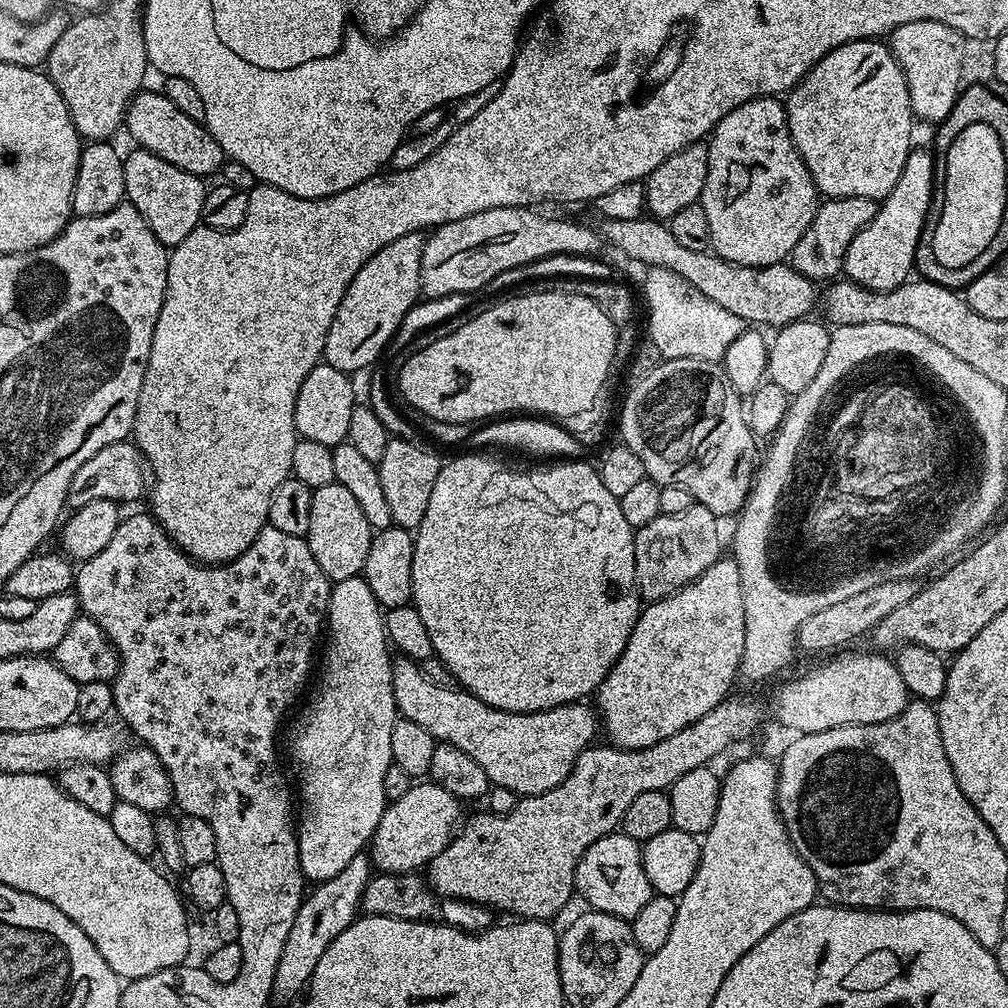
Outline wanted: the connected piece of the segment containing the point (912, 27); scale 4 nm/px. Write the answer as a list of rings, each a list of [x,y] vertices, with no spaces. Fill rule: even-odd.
[[[933,20],[906,22],[890,33],[890,47],[910,90],[912,115],[917,121],[929,120],[932,126],[950,114],[961,90],[960,73],[965,39],[950,26]]]

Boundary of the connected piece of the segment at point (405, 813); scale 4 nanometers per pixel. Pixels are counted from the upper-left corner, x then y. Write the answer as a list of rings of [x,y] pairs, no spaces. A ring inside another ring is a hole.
[[[416,782],[406,795],[391,801],[370,841],[370,859],[380,874],[419,873],[451,842],[461,823],[461,801],[450,790],[431,782]]]

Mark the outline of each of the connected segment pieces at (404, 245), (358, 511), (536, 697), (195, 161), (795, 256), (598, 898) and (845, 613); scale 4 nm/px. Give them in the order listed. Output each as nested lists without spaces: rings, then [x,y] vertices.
[[[411,232],[402,238],[394,238],[350,282],[342,302],[338,306],[338,314],[334,314],[334,322],[330,322],[330,334],[326,334],[326,346],[322,357],[323,363],[334,366],[334,370],[351,374],[363,367],[372,368],[375,360],[379,358],[380,351],[392,340],[392,335],[400,328],[404,315],[416,304],[416,299],[421,299],[420,267],[422,266],[422,250],[426,239],[424,232]]]
[[[333,482],[312,489],[310,530],[306,539],[310,546],[310,554],[314,554],[314,562],[322,566],[329,581],[354,578],[363,573],[373,535],[374,530],[370,522],[366,522],[366,514],[362,514],[362,506],[358,506],[358,501],[350,495],[346,486]]]
[[[473,451],[466,453],[465,456],[456,456],[453,460],[445,459],[441,463],[438,482],[434,482],[434,490],[430,494],[430,502],[426,506],[426,518],[422,518],[419,528],[415,529],[414,532],[416,542],[414,546],[414,586],[412,587],[410,603],[413,608],[418,610],[418,614],[422,614],[422,622],[430,633],[433,653],[450,669],[455,683],[463,691],[472,693],[473,696],[477,696],[482,702],[486,702],[492,708],[497,708],[503,712],[541,712],[554,706],[575,704],[583,701],[595,693],[596,689],[600,687],[600,683],[606,678],[608,671],[618,662],[622,650],[626,650],[626,642],[630,638],[630,634],[634,630],[634,626],[638,622],[642,611],[642,597],[636,590],[636,563],[634,562],[636,537],[634,529],[630,526],[630,522],[626,522],[626,517],[622,514],[622,506],[617,496],[610,494],[610,490],[606,490],[606,486],[602,486],[602,478],[599,471],[593,465],[591,468],[588,464],[579,464],[581,462],[579,459],[568,458],[563,462],[549,463],[547,465],[549,468],[515,468],[514,465],[507,464],[506,461],[499,460],[496,456],[487,456],[489,454],[487,451]]]
[[[141,90],[128,103],[128,111],[124,113],[123,127],[137,141],[139,147],[145,148],[150,154],[158,154],[166,162],[186,170],[190,174],[201,178],[209,178],[221,171],[226,163],[222,146],[208,132],[201,121],[186,118],[170,98],[166,98],[163,91],[148,92]]]
[[[870,198],[825,199],[817,207],[806,234],[802,234],[802,238],[798,238],[798,246],[794,246],[790,257],[792,268],[817,282],[835,281],[844,271],[844,259],[850,242],[854,242],[856,235],[872,221],[877,207],[877,201]]]
[[[617,830],[598,838],[594,846],[582,854],[576,867],[575,891],[585,900],[589,909],[631,921],[650,902],[654,895],[650,878],[642,866],[641,841],[630,838],[623,830]]]
[[[916,578],[878,582],[871,590],[862,590],[859,594],[853,594],[852,597],[836,603],[835,606],[826,606],[826,610],[818,610],[818,614],[810,614],[810,618],[806,618],[806,622],[802,622],[796,632],[799,651],[832,654],[855,645],[852,643],[859,636],[867,637],[872,629],[878,626],[878,622],[882,622],[882,618],[889,616],[893,610],[898,610],[898,606],[910,602],[910,598],[914,598],[914,594],[918,594],[921,587],[921,581]]]

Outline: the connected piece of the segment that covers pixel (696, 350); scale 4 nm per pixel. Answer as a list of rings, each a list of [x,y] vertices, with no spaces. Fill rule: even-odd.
[[[649,267],[644,276],[644,296],[648,299],[648,333],[647,339],[658,346],[664,360],[678,358],[698,358],[699,360],[723,361],[726,350],[730,350],[730,342],[738,338],[738,334],[746,331],[746,325],[738,314],[730,314],[730,310],[722,310],[718,302],[710,302],[698,290],[694,290],[680,276],[675,276],[668,268]]]

